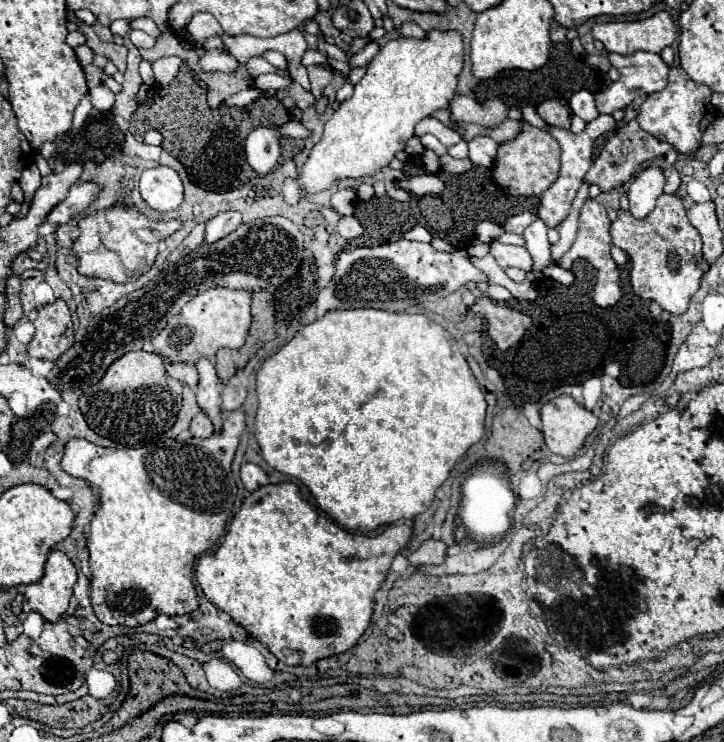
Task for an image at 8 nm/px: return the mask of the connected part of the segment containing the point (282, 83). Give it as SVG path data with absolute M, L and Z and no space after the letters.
M267 73L267 75L259 75L255 79L255 85L257 89L263 89L263 91L269 91L269 89L275 89L275 91L281 91L281 89L289 89L293 81L285 75L277 75L277 73Z

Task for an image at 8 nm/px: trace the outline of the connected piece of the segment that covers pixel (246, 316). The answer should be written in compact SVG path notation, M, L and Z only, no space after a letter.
M213 287L195 295L183 305L181 313L171 317L161 333L151 341L153 353L171 363L197 363L201 357L215 359L221 347L241 349L251 327L251 295L253 291Z

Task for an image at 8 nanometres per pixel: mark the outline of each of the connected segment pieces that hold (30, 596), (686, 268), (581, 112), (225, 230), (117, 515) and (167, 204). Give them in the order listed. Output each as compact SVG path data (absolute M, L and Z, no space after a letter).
M51 551L41 581L25 587L23 611L35 611L49 623L59 621L67 611L75 581L77 571L73 563L61 551Z
M663 193L647 219L635 219L629 211L619 211L619 219L611 225L611 235L613 245L629 255L633 291L641 299L659 303L671 315L685 313L703 277L703 255L699 233L691 227L681 199Z
M577 91L573 93L573 97L569 99L569 107L573 111L573 115L581 117L585 123L593 121L599 113L595 109L595 97L589 91Z
M227 211L227 213L219 213L217 217L207 221L205 227L205 245L211 245L223 237L227 237L229 233L233 233L237 227L241 225L241 215L237 211Z
M241 409L227 413L225 423L223 423L223 431L219 435L211 435L207 439L189 439L187 443L179 443L179 441L171 441L171 445L165 447L123 447L123 449L105 449L105 447L97 447L85 439L71 439L65 445L65 457L63 457L63 469L69 475L81 477L85 481L91 483L91 487L97 487L99 491L99 511L95 513L93 521L91 521L91 529L89 529L89 539L87 539L87 549L89 549L89 567L93 573L91 579L91 605L95 609L95 615L107 623L107 625L127 625L127 627L139 627L145 625L149 621L153 621L157 615L165 613L165 615L185 615L191 613L199 607L197 603L197 593L193 587L193 567L195 567L195 559L199 557L199 553L209 551L211 547L217 545L219 537L225 531L227 519L231 517L233 511L233 503L237 497L237 485L235 479L231 475L231 461L235 455L235 449L239 445L239 437L245 429L245 413Z
M153 167L143 171L139 191L147 207L157 213L175 211L183 203L183 183L171 167Z

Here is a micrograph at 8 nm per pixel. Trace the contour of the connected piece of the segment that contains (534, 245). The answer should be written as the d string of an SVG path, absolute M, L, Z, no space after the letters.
M541 219L533 221L525 231L523 231L525 247L529 255L533 257L533 269L543 271L553 263L551 259L551 243L547 241L547 225Z

